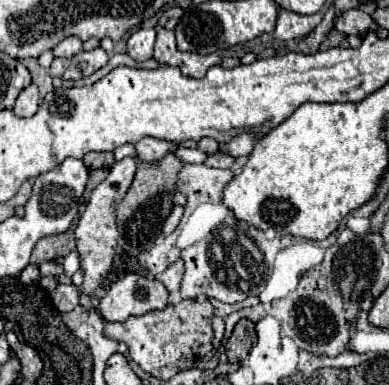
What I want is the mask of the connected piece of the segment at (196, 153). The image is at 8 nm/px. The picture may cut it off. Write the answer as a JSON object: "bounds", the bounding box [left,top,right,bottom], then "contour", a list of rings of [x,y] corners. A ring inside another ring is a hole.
{"bounds":[177,147,207,163],"contour":[[[185,147],[177,149],[177,157],[183,163],[203,163],[207,159],[207,155],[203,151],[199,151],[199,149],[185,149]]]}

